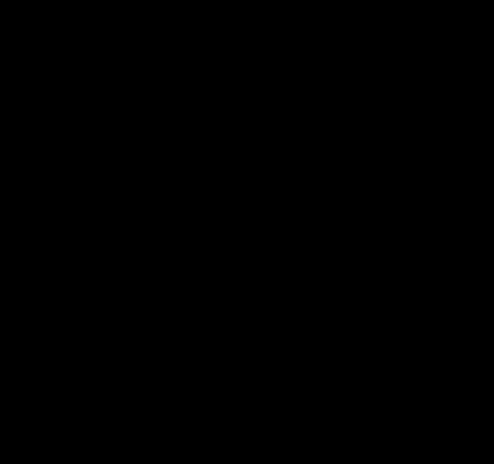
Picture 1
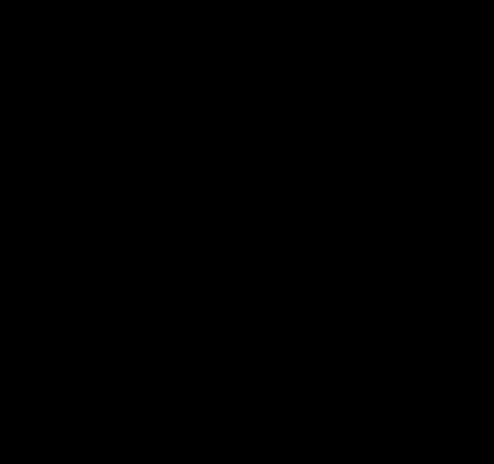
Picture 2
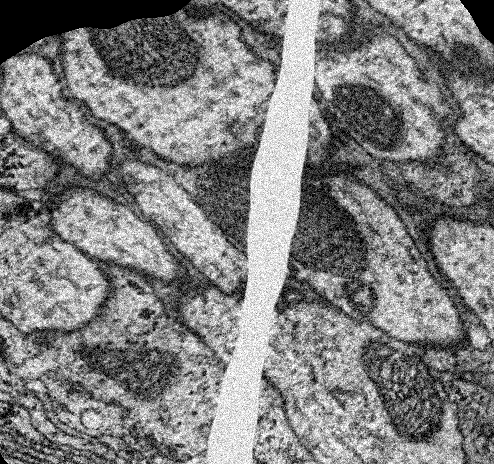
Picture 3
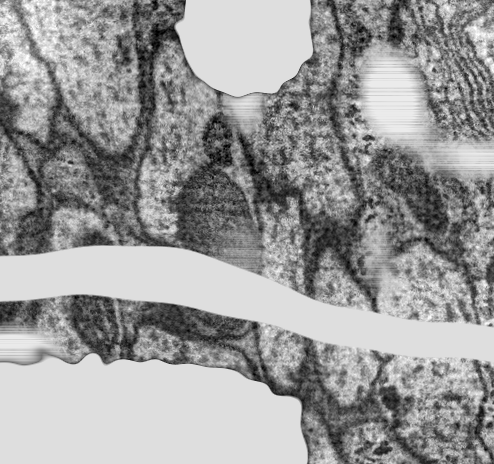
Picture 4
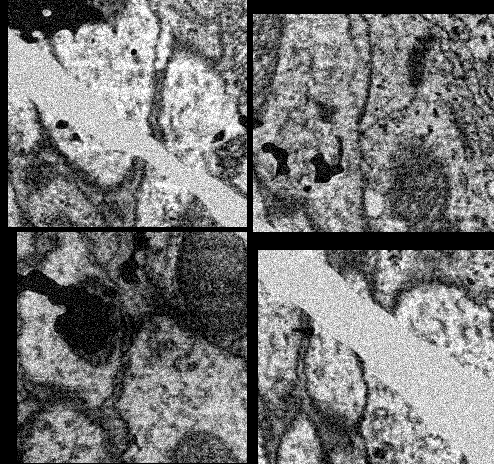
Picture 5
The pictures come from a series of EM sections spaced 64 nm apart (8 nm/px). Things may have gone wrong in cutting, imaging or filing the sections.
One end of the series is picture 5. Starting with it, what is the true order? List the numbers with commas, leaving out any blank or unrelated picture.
5, 3, 4

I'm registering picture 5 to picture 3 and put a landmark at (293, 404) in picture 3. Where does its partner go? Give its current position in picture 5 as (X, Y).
(352, 110)

